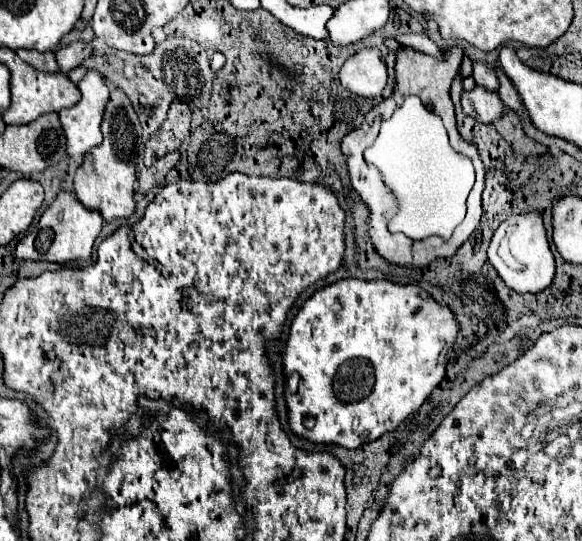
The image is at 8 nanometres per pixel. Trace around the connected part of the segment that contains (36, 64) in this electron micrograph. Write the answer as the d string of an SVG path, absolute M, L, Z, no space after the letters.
M16 50L16 54L28 62L32 68L40 72L58 72L58 64L54 60L54 52L38 52L38 50Z

